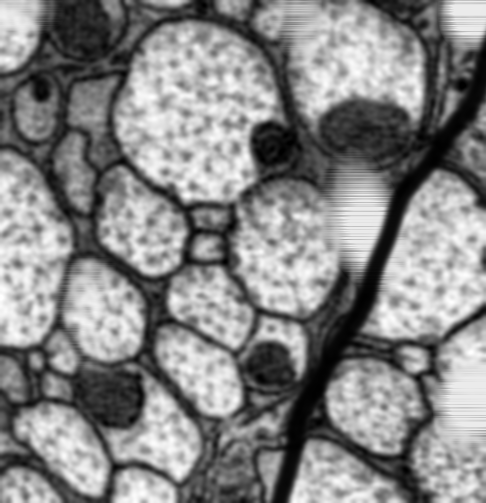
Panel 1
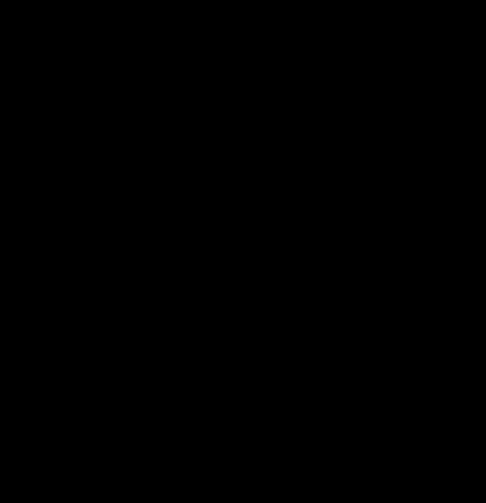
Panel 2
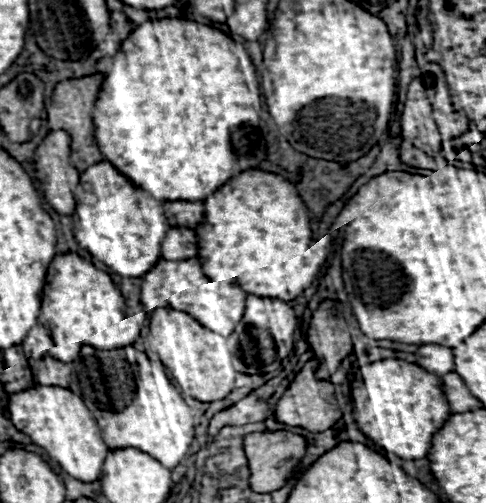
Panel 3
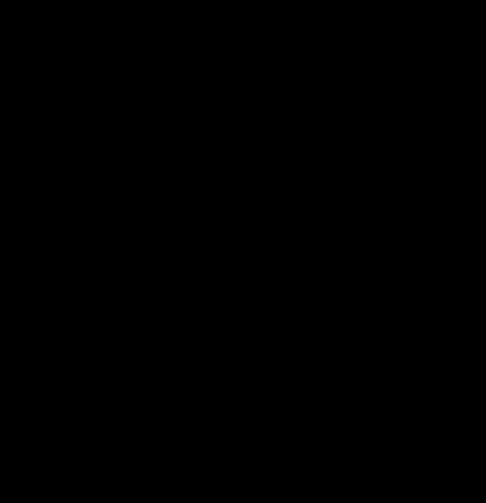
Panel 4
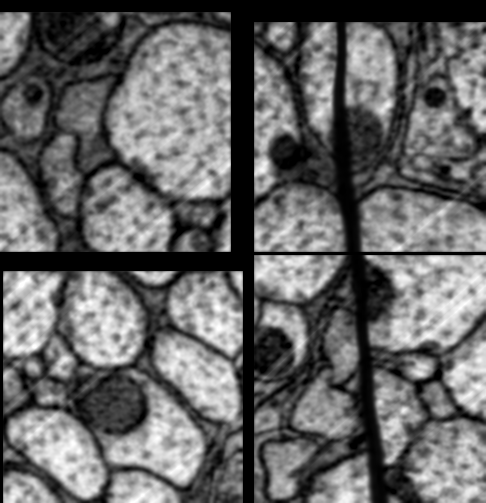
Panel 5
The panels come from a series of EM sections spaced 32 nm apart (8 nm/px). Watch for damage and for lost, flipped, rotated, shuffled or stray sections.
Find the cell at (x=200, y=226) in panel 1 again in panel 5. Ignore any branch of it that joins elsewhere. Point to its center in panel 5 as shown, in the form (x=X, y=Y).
(x=191, y=215)

